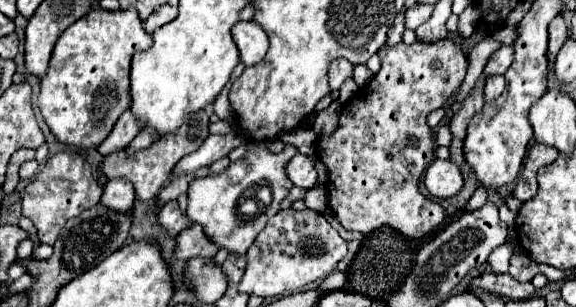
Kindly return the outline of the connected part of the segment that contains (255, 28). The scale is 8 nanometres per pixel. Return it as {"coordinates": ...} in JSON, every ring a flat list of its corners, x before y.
{"coordinates":[[239,21,233,27,233,39,239,47,239,55,245,65,257,65,267,53,269,37,255,21]]}

